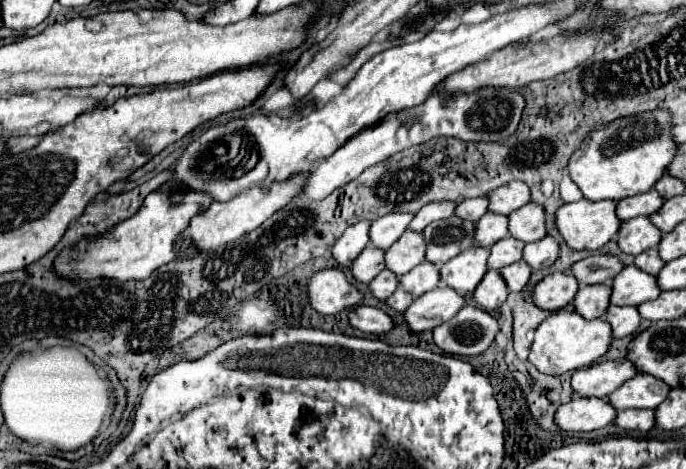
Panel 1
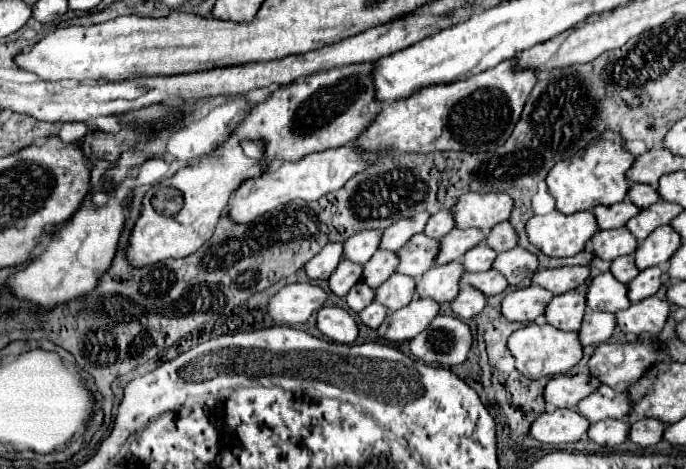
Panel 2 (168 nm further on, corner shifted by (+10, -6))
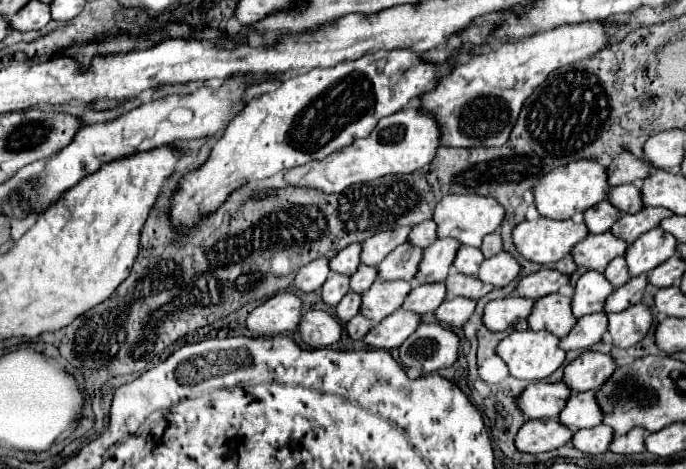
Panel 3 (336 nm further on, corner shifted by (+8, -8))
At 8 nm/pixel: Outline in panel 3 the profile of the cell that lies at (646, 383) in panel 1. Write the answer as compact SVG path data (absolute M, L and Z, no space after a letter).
M594 391L572 393L560 413L560 423L570 429L586 429L600 425L602 409L598 409L598 401L594 401Z

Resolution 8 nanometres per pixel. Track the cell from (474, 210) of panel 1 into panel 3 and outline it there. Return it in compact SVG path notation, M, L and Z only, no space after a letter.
M434 219L430 221L424 221L420 225L414 225L412 233L408 235L408 243L412 245L418 245L422 249L426 249L430 243L434 243L438 239L436 235L436 225L434 225Z

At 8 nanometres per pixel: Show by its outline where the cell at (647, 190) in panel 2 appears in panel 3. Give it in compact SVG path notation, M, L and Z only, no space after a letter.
M618 185L608 191L608 201L622 213L638 213L642 205L642 193L636 185Z

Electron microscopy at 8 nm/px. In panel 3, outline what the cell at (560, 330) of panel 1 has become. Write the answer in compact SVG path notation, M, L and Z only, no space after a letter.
M532 329L514 331L506 335L496 347L496 353L506 361L510 375L516 379L524 379L524 381L540 381L540 379L550 377L566 359L566 351L560 349L558 337L546 331L532 331Z

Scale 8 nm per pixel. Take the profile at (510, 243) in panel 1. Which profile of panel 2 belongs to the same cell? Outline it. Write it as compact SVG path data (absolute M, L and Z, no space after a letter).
M480 243L464 253L462 265L466 271L488 271L492 267L494 257L496 257L496 253L490 247L486 247L484 243Z

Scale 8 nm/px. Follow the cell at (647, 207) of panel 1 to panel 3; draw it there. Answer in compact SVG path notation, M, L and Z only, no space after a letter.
M602 201L584 213L584 221L590 233L610 231L612 225L618 221L618 217L622 217L622 211L614 209L614 205L608 205L608 201Z

